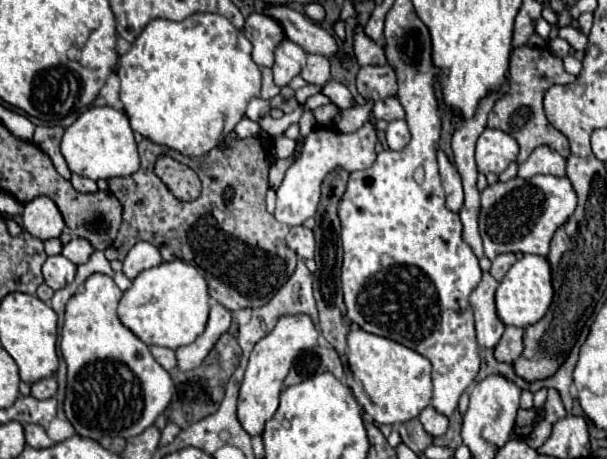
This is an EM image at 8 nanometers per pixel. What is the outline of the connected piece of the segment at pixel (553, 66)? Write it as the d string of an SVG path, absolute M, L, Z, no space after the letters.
M521 45L521 47L513 49L511 67L509 67L509 91L499 101L495 101L495 107L489 113L487 127L501 129L501 131L509 133L511 137L515 137L515 141L521 147L517 163L523 163L533 153L533 149L539 145L549 145L551 149L555 149L563 157L569 155L567 137L563 133L559 133L547 121L547 117L543 113L545 91L551 85L569 83L569 81L575 81L575 77L565 71L563 61L557 55L553 55L549 49L539 49L539 47L529 47L529 45Z

